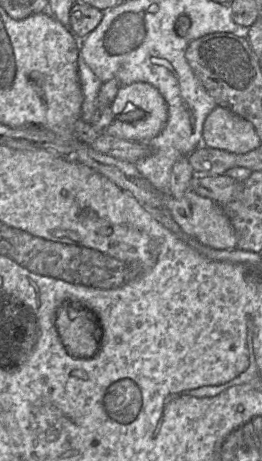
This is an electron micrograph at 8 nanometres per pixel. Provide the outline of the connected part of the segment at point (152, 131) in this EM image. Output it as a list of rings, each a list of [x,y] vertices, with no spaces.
[[[146,82],[121,85],[110,105],[112,120],[104,133],[119,139],[146,142],[157,136],[165,127],[168,106],[159,90]]]

